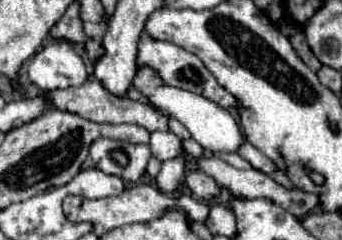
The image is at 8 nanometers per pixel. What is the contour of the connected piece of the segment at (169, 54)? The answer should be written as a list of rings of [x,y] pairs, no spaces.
[[[146,31],[142,33],[140,43],[138,43],[138,67],[150,67],[166,85],[180,87],[180,89],[204,95],[206,99],[212,99],[214,103],[218,103],[224,109],[236,105],[236,99],[224,87],[218,85],[218,81],[214,79],[214,75],[204,67],[204,63],[194,53],[190,53],[190,51],[182,49],[180,45],[170,43],[170,41],[152,39]]]

